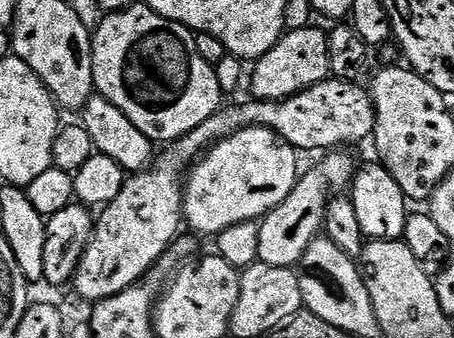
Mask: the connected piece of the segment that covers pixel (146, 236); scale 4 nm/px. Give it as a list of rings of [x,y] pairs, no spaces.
[[[331,78],[322,81],[318,86],[310,86],[310,90],[302,90],[302,94],[294,94],[290,98],[285,100],[258,100],[255,98],[248,98],[245,104],[232,104],[229,106],[221,107],[219,112],[215,112],[210,118],[206,118],[206,122],[202,122],[202,126],[198,126],[194,130],[190,130],[186,133],[180,140],[173,140],[167,145],[168,148],[164,153],[157,155],[153,159],[152,163],[144,169],[143,172],[133,172],[127,177],[122,186],[122,190],[118,190],[118,198],[114,198],[114,202],[110,202],[104,209],[99,213],[98,219],[95,221],[92,237],[90,242],[86,246],[86,250],[82,254],[82,262],[76,267],[76,275],[74,277],[74,285],[76,284],[76,292],[81,296],[82,299],[88,300],[87,302],[95,302],[97,300],[105,300],[110,298],[114,294],[122,294],[122,290],[127,288],[134,288],[149,272],[155,269],[156,265],[159,264],[160,259],[164,257],[164,253],[172,247],[173,240],[177,239],[181,235],[182,225],[185,223],[184,219],[184,191],[182,189],[182,177],[191,169],[192,165],[196,163],[198,157],[205,150],[212,147],[219,140],[224,140],[227,136],[233,136],[238,134],[244,128],[268,128],[274,134],[278,134],[283,138],[283,140],[288,143],[291,148],[299,150],[301,153],[304,152],[316,152],[319,148],[324,148],[323,150],[340,150],[345,146],[344,144],[360,144],[365,139],[366,141],[371,137],[374,126],[376,125],[376,111],[374,110],[374,104],[372,102],[371,91],[367,87],[359,88],[361,85],[359,83],[353,82],[351,80],[333,80]]]

